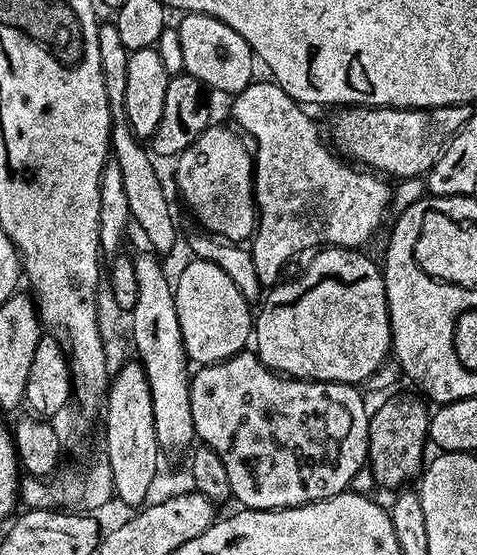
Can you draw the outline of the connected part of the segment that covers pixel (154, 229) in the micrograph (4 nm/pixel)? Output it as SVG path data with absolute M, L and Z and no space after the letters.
M107 19L107 22L104 20L100 24L97 47L101 54L101 75L105 75L105 95L109 99L111 112L111 153L113 160L121 167L121 180L125 183L125 199L129 199L131 220L136 226L139 224L140 231L152 245L150 248L156 254L164 255L163 253L169 252L175 245L175 217L171 214L171 205L167 202L163 181L155 170L156 162L145 148L144 142L131 130L127 118L125 82L129 72L129 50L121 43L121 35L117 35L114 20Z

